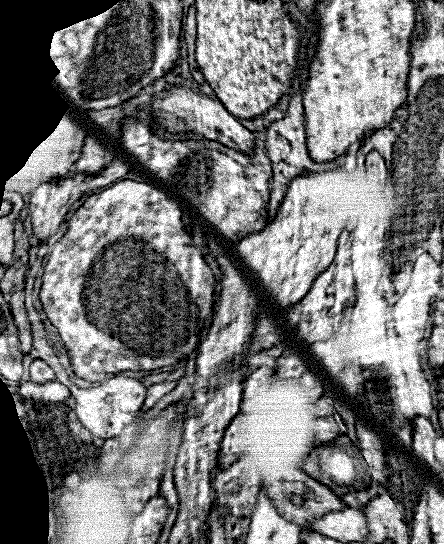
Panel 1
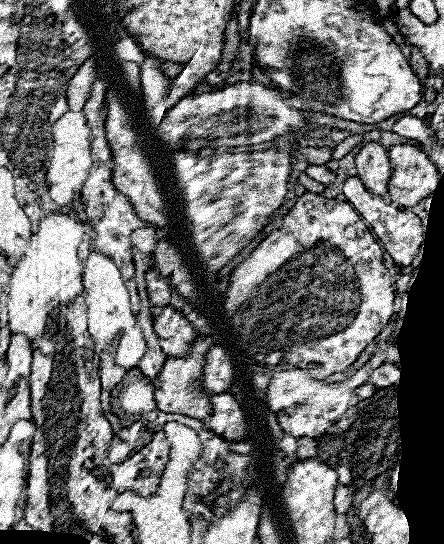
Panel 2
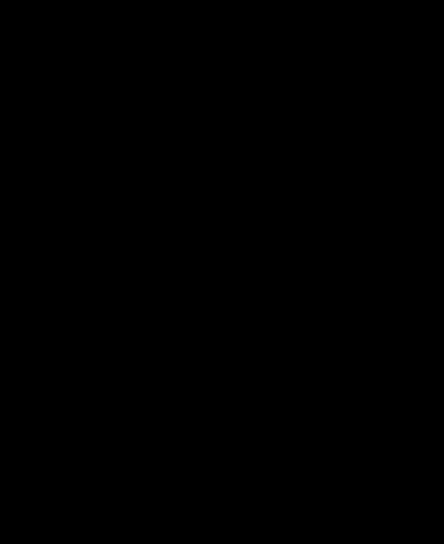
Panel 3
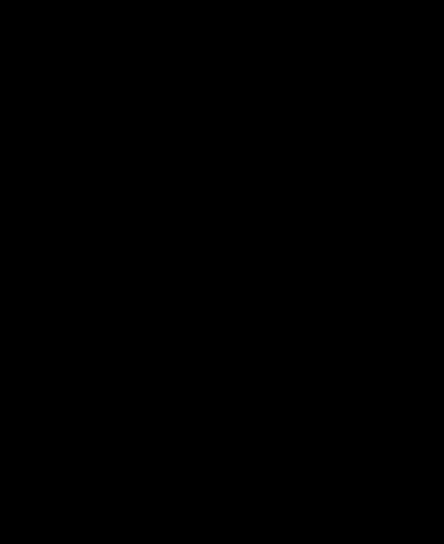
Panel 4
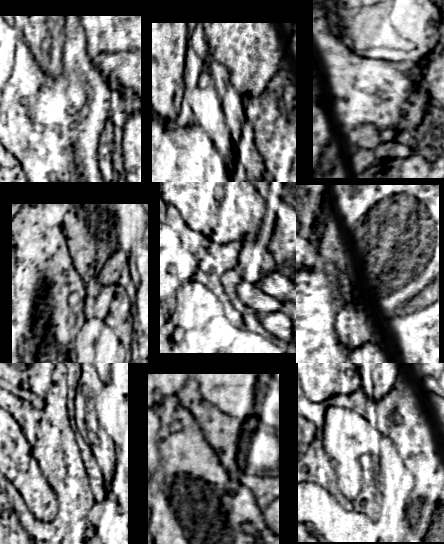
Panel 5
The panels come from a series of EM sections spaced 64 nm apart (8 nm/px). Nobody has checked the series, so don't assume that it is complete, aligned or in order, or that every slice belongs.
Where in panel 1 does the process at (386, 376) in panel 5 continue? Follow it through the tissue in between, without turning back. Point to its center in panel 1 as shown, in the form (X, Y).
(234, 445)

